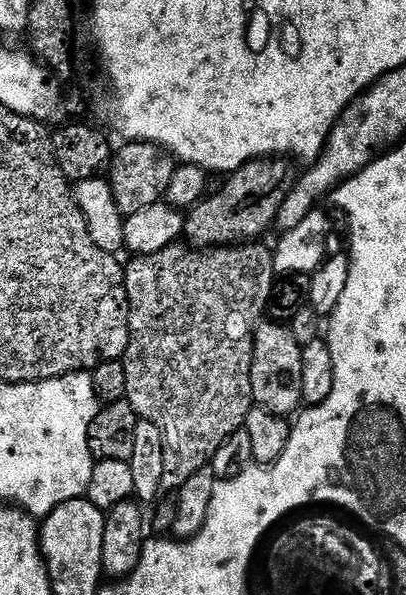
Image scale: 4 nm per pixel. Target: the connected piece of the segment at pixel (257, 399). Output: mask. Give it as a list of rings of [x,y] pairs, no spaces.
[[[273,319],[259,321],[254,331],[252,355],[252,395],[257,408],[266,409],[278,417],[285,418],[299,412],[303,404],[302,349],[302,344],[296,339],[289,324]]]

